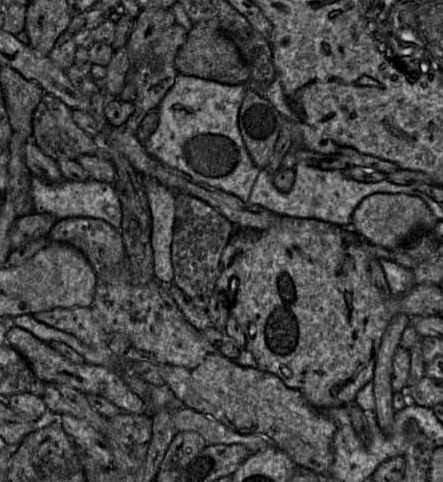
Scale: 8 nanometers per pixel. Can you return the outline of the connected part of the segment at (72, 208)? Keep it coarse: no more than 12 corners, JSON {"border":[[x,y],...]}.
{"border":[[32,175],[35,213],[105,221],[121,231],[112,184]]}

